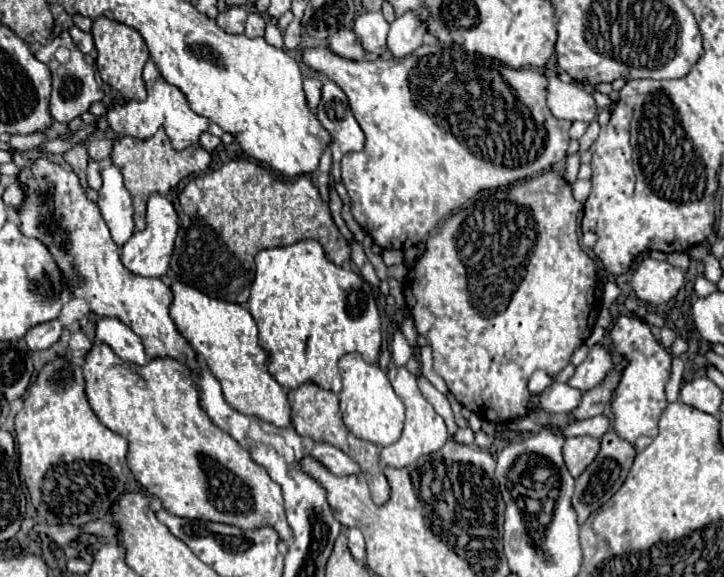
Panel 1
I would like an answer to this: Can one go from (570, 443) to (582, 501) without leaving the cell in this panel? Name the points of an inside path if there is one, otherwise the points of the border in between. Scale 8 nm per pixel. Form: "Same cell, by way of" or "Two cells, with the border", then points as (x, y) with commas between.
Two cells, with the border (575, 479), (577, 479), (587, 469), (587, 466), (589, 466), (589, 464), (593, 462), (595, 456), (597, 456), (597, 454), (599, 453), (600, 439)

